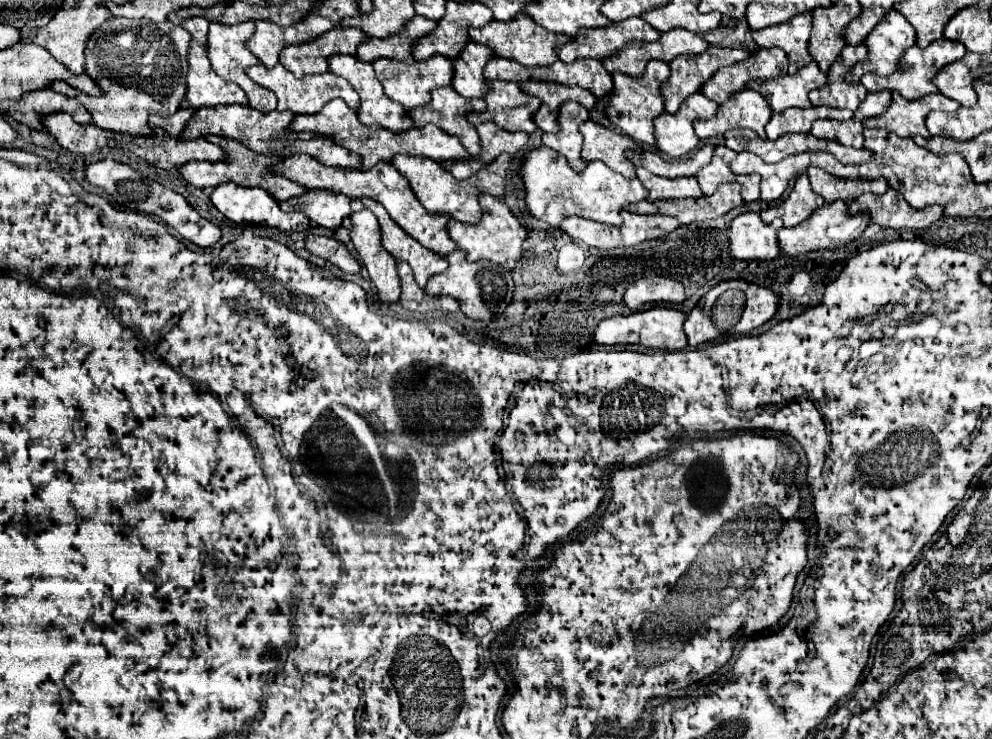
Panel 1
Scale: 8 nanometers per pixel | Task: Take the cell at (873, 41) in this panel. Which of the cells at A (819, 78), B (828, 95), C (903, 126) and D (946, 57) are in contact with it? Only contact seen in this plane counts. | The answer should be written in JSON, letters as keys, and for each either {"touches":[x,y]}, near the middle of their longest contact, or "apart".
{"A":"apart","B":{"touches":[866,54]},"C":"apart","D":{"touches":[902,60]}}

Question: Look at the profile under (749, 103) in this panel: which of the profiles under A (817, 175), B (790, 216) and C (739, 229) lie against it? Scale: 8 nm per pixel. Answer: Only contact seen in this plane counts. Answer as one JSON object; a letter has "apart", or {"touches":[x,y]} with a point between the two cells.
{"A":"apart","B":"apart","C":"apart"}

